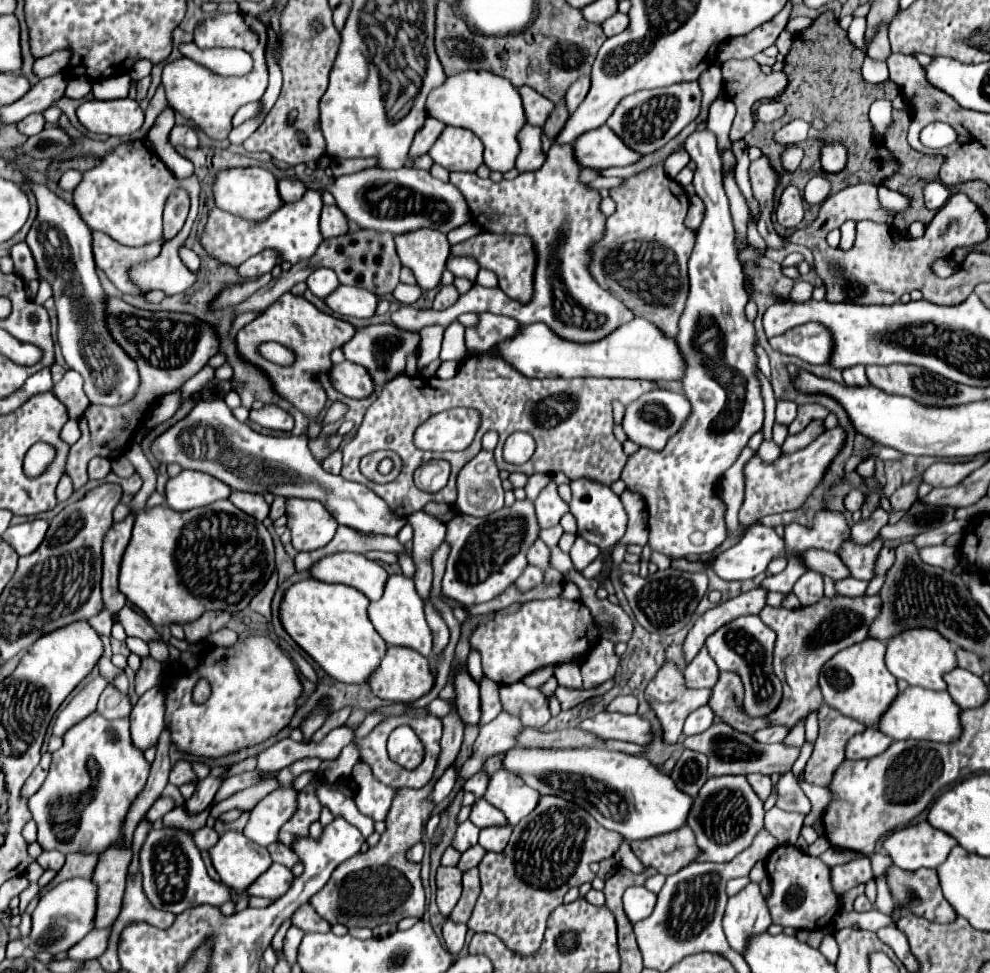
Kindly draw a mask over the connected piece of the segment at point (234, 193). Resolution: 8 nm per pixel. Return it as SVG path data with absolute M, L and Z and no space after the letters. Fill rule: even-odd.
M233 167L233 169L219 171L213 183L213 199L219 209L229 211L233 215L241 215L243 219L249 219L249 221L267 219L283 203L279 199L275 175L261 167Z

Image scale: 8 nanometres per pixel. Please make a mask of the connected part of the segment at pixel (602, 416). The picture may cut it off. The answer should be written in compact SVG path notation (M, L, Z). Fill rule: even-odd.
M485 355L481 361L475 357L467 357L461 361L457 375L443 381L437 377L395 377L389 381L379 397L371 403L371 407L365 413L363 423L357 427L353 439L343 447L343 469L341 477L347 481L357 481L363 485L371 485L371 489L383 497L391 509L395 509L401 517L411 515L415 511L421 511L429 501L435 503L447 503L455 505L455 479L459 469L475 457L481 449L481 437L495 429L499 433L499 445L494 451L494 457L499 469L507 471L521 471L525 475L533 473L565 473L569 479L581 479L587 477L591 481L613 485L623 471L625 453L623 445L613 435L613 401L635 401L639 395L643 395L657 387L657 383L649 381L637 381L637 379L527 379L519 371L515 371L511 365L507 365L497 355ZM451 407L473 407L481 411L481 427L473 439L473 443L459 453L425 453L419 451L413 445L413 433L415 429L427 421L435 413L441 413ZM515 431L527 431L533 435L537 449L533 457L525 465L511 465L501 457L505 439ZM373 451L395 451L403 459L403 471L399 477L387 485L369 483L361 471L359 461L361 457L373 453ZM431 459L445 459L451 465L451 477L449 485L441 493L423 493L413 483L413 471Z

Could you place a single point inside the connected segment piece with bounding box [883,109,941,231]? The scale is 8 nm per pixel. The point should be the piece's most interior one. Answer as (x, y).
(915, 170)

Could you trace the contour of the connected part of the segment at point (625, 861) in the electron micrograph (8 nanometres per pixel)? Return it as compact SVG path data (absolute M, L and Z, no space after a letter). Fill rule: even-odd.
M623 841L623 845L619 847L619 851L617 851L617 855L615 855L615 863L621 865L621 867L625 867L625 869L629 869L631 873L643 873L643 871L647 869L647 867L635 857L635 853L631 851L629 841Z

